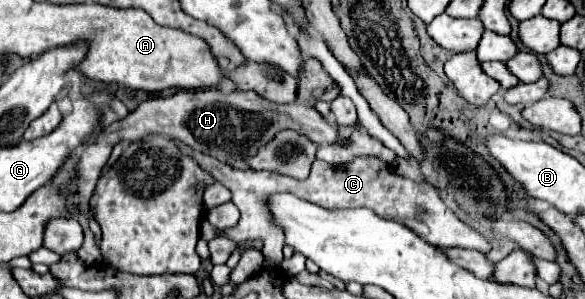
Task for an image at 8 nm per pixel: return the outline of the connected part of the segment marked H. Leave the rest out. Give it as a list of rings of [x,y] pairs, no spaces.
[[[180,90],[174,96],[168,98],[152,98],[142,102],[134,112],[130,112],[126,118],[116,122],[106,122],[104,132],[98,136],[98,140],[82,150],[78,176],[80,176],[80,213],[76,217],[84,229],[84,242],[77,251],[78,256],[87,265],[103,263],[100,250],[96,245],[95,237],[89,228],[88,202],[92,196],[92,190],[100,178],[100,170],[108,162],[112,154],[112,148],[123,140],[130,144],[134,140],[142,140],[148,134],[162,134],[174,140],[182,140],[188,144],[194,152],[214,156],[216,160],[228,164],[232,160],[244,160],[248,156],[254,156],[266,142],[270,142],[280,130],[292,128],[304,136],[308,136],[314,144],[334,144],[336,142],[336,130],[312,108],[310,104],[274,104],[256,92],[218,92],[218,90]]]

